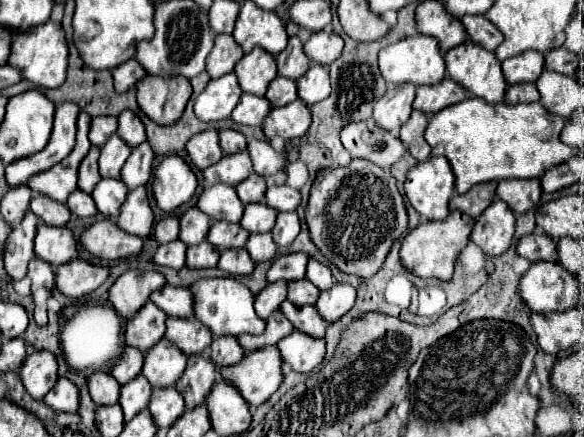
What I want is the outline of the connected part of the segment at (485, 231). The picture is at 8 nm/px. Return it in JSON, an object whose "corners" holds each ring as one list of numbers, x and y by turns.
{"corners":[[493,199,493,203,475,219,471,241,491,257,501,255,513,243,515,223,517,219,511,215,511,211,507,211,507,203]]}

